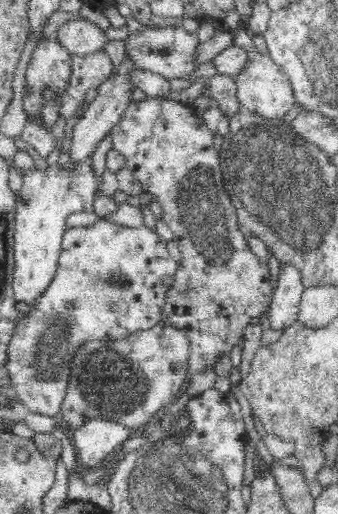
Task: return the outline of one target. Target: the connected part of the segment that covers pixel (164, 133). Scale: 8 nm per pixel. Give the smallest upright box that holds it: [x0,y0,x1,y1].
[111,96,273,377]

